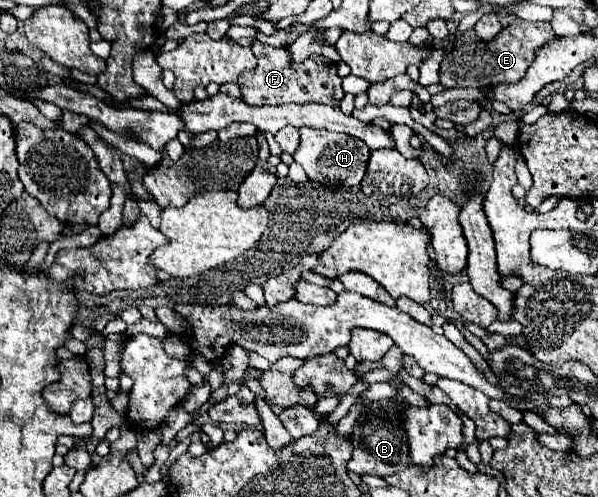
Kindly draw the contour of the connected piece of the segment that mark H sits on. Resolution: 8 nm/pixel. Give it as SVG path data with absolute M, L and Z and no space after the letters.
M301 128L301 142L299 148L293 152L293 158L297 164L305 168L305 174L309 180L321 182L321 184L341 184L341 186L359 186L367 160L369 160L369 148L367 144L361 144L361 140L345 134L335 134L329 130L317 130L317 128Z

